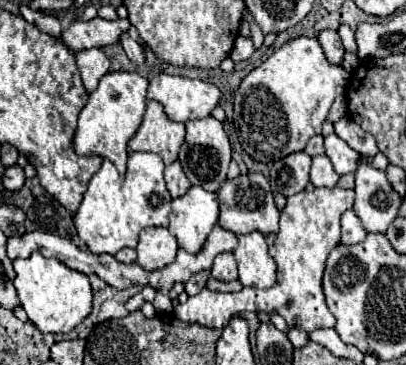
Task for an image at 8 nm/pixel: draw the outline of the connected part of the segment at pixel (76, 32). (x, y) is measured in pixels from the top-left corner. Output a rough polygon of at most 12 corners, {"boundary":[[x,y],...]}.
{"boundary":[[129,19],[71,21],[63,31],[69,49],[115,45]]}

